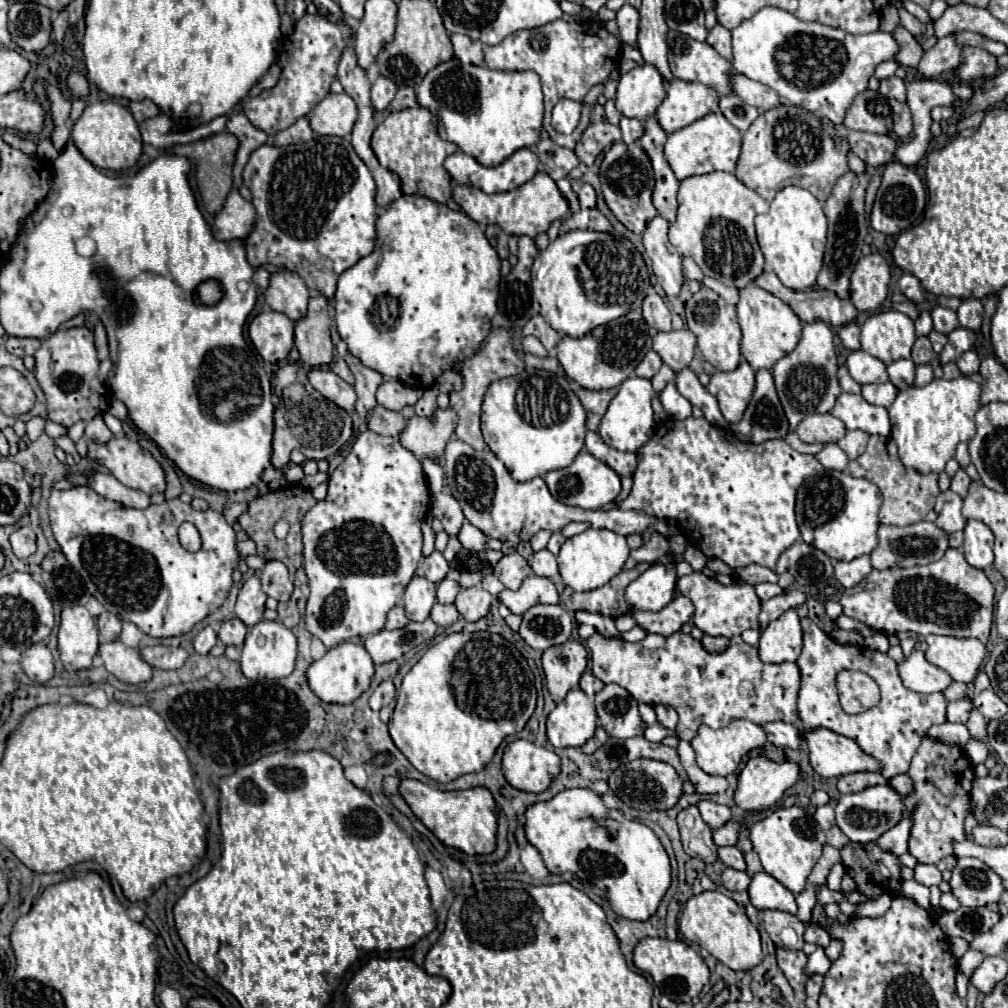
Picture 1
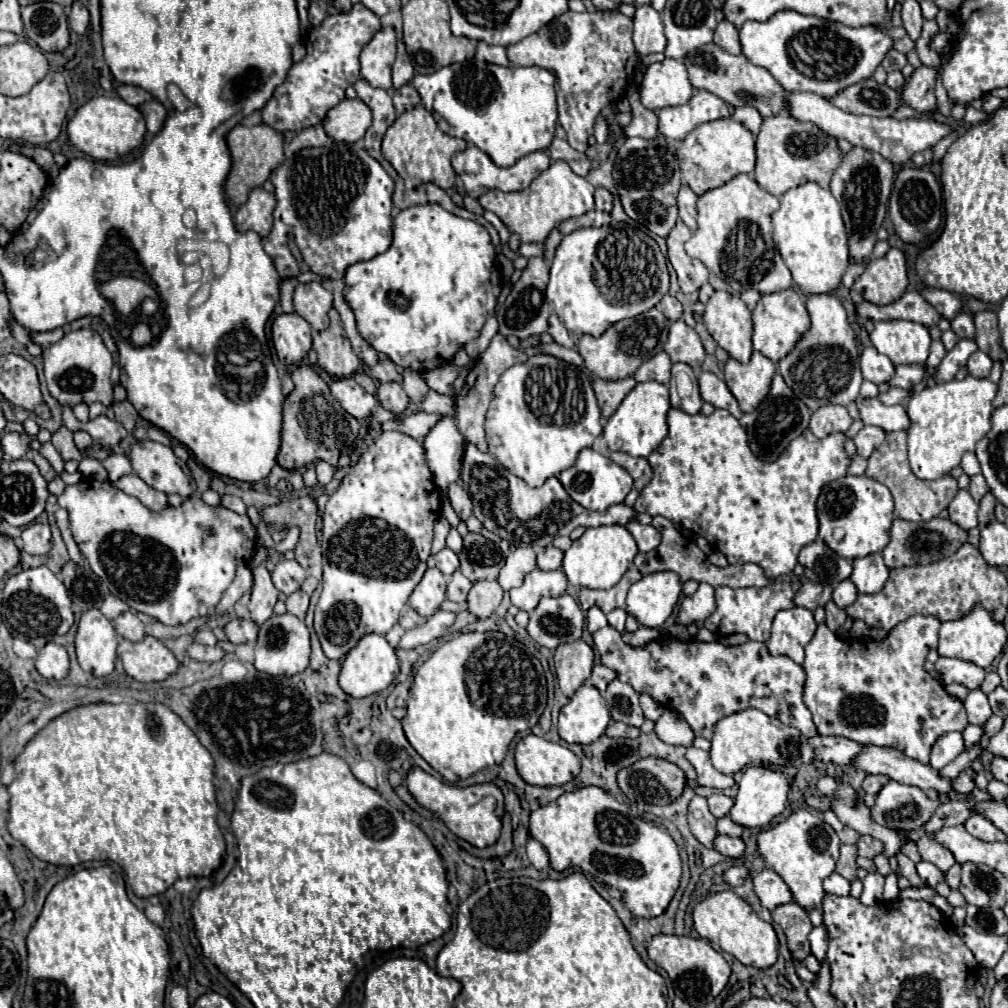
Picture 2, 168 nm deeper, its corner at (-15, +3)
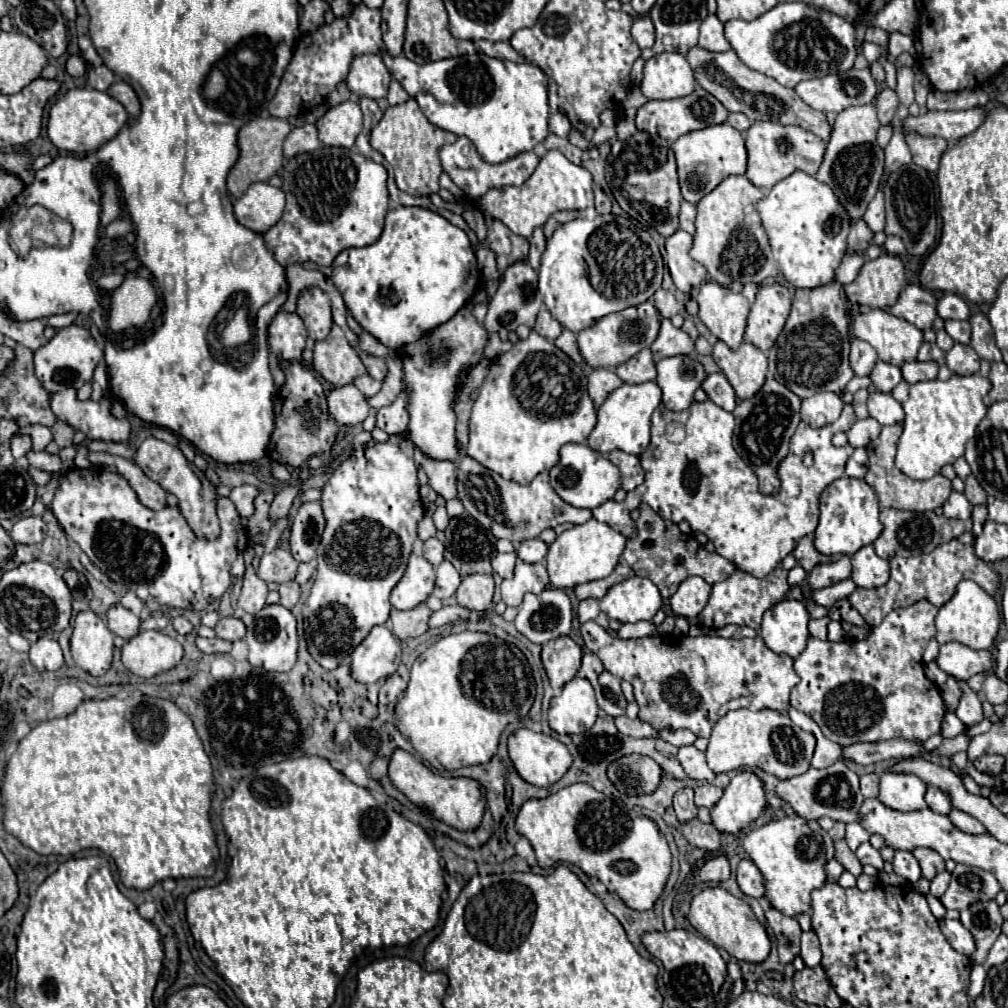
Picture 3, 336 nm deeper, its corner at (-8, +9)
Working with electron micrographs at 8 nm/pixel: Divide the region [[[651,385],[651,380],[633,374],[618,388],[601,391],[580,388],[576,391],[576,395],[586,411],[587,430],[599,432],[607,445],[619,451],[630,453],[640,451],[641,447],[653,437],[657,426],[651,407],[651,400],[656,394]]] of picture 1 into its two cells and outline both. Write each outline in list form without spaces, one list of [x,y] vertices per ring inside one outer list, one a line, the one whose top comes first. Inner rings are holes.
[[[633,374],[618,387],[615,397],[609,403],[609,408],[601,419],[598,430],[607,445],[619,451],[637,453],[653,437],[657,425],[653,417],[651,400],[656,394],[651,385],[651,380]]]
[[[580,388],[576,391],[577,398],[583,404],[586,411],[587,430],[598,432],[601,419],[609,408],[609,403],[615,397],[618,388],[593,391]]]

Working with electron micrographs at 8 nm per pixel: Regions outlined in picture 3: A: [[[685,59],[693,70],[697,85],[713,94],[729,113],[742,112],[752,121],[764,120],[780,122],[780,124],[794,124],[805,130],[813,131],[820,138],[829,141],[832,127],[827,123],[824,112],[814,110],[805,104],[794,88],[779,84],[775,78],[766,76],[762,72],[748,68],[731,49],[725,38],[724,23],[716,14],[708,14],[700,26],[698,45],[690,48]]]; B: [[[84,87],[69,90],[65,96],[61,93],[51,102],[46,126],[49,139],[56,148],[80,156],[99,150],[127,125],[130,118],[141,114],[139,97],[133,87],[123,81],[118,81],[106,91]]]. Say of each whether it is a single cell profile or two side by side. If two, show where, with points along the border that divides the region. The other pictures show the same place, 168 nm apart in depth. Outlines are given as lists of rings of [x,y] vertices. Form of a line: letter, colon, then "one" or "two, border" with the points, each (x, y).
A: two, border (698, 45), (711, 51), (730, 49)
B: two, border (105, 91), (124, 107), (130, 117)

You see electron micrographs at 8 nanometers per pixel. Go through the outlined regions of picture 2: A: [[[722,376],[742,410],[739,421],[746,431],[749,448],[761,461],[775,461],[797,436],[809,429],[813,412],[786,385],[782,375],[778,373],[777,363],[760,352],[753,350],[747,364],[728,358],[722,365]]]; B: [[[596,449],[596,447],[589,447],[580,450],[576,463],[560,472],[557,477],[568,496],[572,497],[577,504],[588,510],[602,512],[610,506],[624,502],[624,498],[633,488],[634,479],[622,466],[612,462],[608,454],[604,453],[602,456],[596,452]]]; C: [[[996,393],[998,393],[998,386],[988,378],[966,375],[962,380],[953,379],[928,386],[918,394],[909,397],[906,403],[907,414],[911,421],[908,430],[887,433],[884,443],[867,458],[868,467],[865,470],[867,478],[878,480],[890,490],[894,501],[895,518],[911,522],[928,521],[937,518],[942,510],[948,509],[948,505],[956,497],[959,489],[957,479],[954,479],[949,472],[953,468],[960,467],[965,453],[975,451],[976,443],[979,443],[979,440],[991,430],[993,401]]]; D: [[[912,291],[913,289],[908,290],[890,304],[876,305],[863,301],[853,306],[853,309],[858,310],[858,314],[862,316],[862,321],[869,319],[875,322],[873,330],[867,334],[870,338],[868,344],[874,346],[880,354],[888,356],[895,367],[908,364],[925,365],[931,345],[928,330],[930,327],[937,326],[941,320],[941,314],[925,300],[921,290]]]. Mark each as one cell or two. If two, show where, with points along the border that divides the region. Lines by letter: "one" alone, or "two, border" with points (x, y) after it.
A: two, border (777, 372), (771, 379), (767, 394), (759, 404), (752, 411), (742, 413)
B: one
C: two, border (907, 431), (906, 454), (911, 471), (918, 478), (929, 480), (948, 473)
D: two, border (875, 323), (878, 320), (885, 319), (908, 319), (921, 323), (928, 328)

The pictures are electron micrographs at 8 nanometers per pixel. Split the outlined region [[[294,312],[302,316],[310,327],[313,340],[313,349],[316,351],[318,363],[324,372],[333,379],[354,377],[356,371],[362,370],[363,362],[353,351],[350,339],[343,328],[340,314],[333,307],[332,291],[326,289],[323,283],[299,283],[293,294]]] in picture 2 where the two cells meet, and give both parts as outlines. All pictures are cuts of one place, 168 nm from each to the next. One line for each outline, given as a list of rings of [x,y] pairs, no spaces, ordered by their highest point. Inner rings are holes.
[[[299,283],[293,294],[294,312],[302,316],[313,331],[328,328],[329,311],[333,307],[332,291],[323,283]]]
[[[335,307],[329,311],[328,328],[312,331],[311,335],[313,349],[318,354],[317,366],[333,379],[354,377],[356,371],[362,370],[363,362],[353,351]]]

